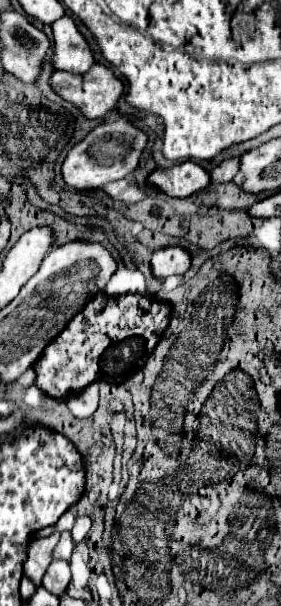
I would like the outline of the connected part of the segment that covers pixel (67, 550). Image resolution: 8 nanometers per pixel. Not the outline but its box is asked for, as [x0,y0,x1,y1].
[53,533,73,561]

